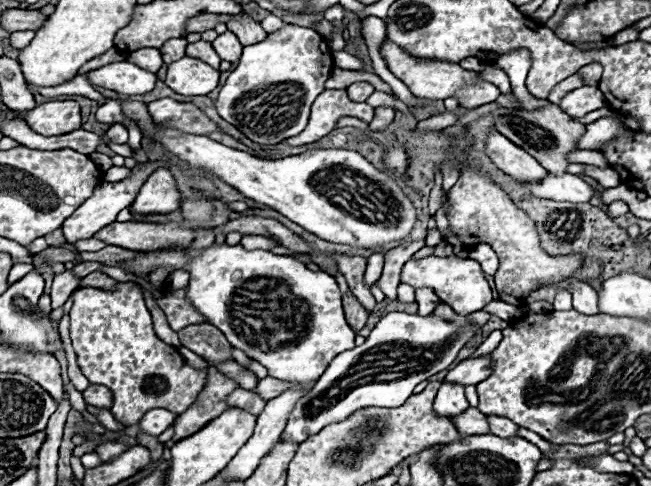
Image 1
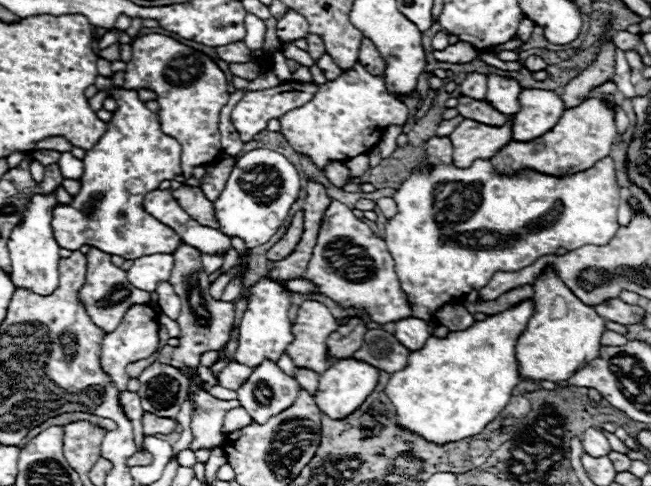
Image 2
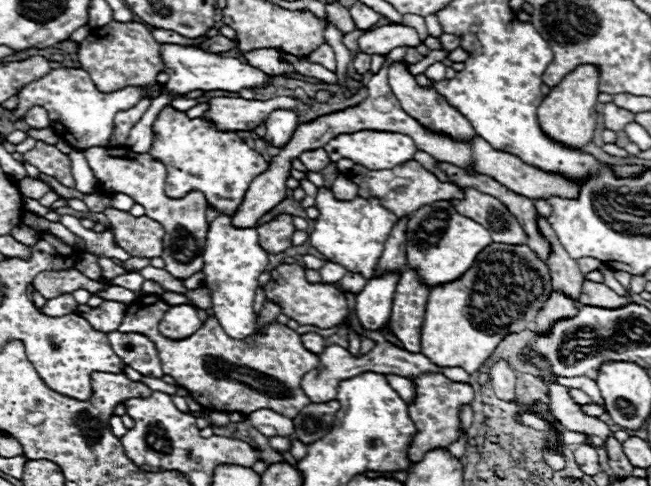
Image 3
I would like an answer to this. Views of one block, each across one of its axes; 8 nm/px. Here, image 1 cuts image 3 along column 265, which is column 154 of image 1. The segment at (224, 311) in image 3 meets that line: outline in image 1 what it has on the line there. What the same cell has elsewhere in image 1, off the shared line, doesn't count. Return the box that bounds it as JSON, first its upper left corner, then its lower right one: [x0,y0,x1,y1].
[122,242,356,384]

